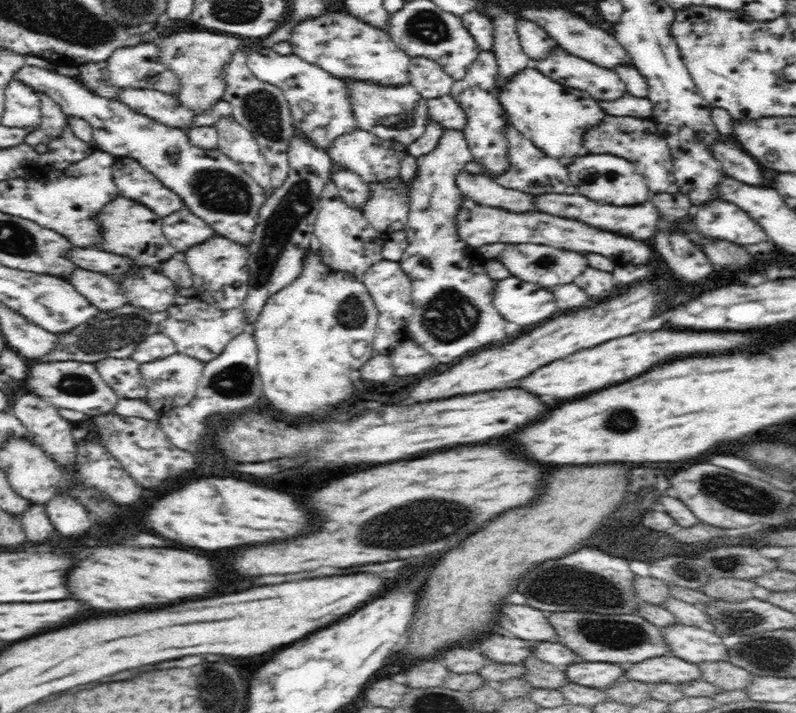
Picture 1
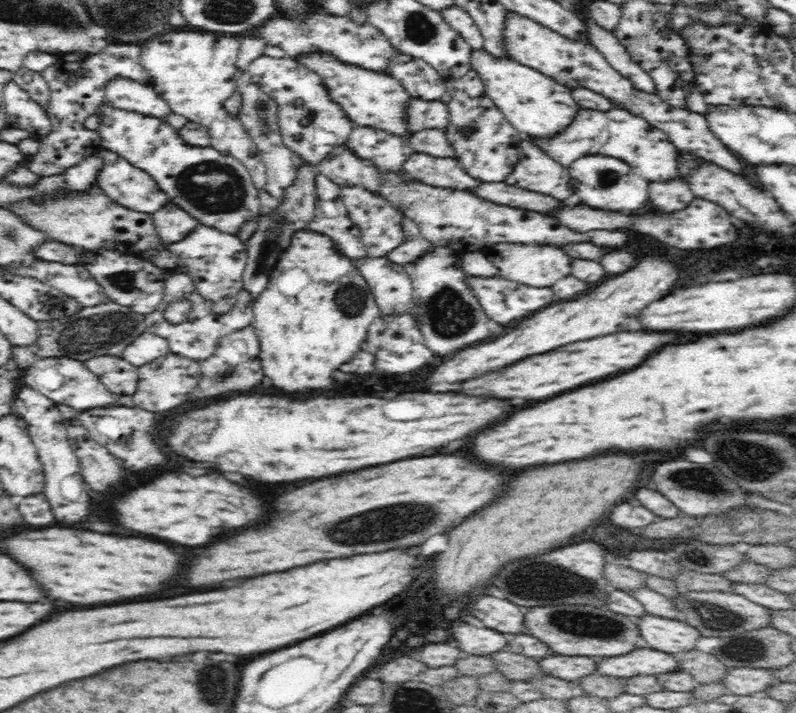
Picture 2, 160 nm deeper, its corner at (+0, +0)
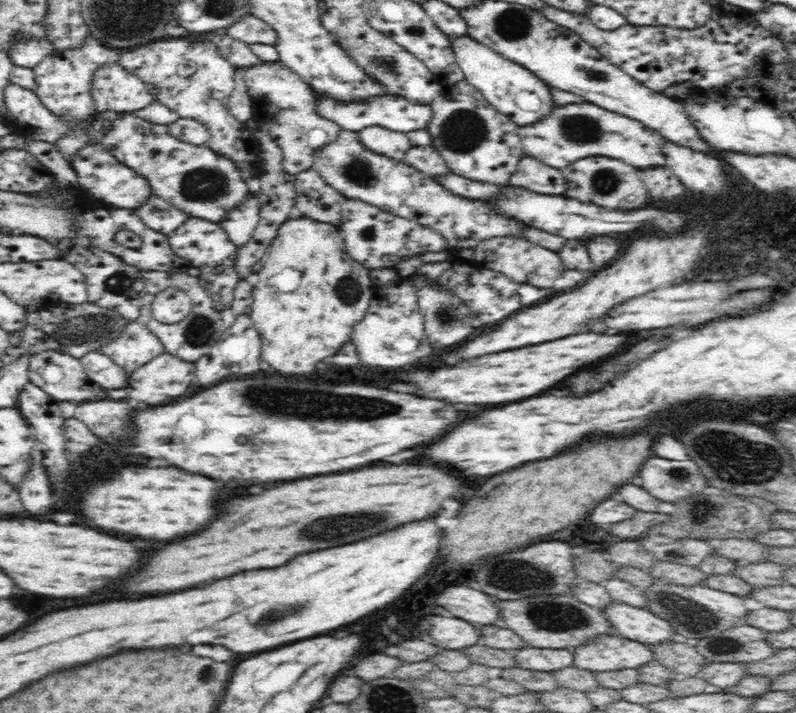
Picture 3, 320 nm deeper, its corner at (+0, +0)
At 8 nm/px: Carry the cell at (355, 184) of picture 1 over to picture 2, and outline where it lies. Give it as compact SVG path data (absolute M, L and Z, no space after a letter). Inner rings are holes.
M342 187L341 196L347 208L350 221L362 232L362 244L365 244L370 258L386 257L386 254L404 242L402 231L403 216L385 198L360 187Z

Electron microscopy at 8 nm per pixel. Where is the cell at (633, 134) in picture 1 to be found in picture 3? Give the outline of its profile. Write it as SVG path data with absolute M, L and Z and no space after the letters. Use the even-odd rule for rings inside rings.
M588 101L556 105L549 115L536 120L534 124L519 128L524 156L538 158L552 168L564 168L588 156L618 158L626 164L638 166L640 170L646 166L666 166L665 153L660 148L662 136L656 130L646 128L639 120L604 110Z

